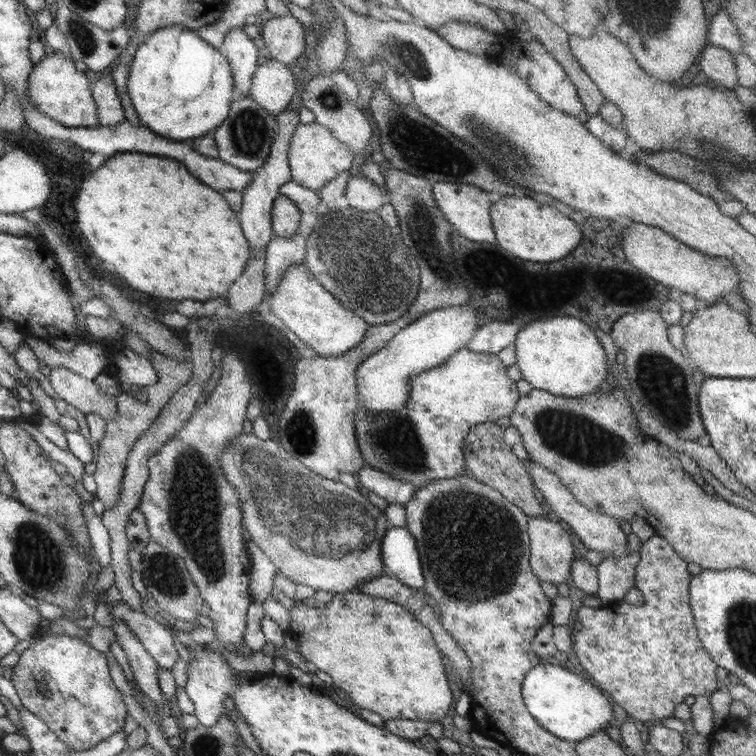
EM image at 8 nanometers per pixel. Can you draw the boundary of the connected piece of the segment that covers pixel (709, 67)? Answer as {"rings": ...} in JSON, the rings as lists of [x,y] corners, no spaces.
{"rings":[[[706,44],[700,56],[701,70],[708,75],[710,79],[721,81],[724,88],[736,90],[738,86],[738,74],[736,74],[736,65],[733,62],[733,53],[720,48]]]}

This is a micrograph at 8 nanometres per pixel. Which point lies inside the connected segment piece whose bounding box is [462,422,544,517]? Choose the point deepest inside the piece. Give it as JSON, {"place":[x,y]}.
{"place":[488,459]}

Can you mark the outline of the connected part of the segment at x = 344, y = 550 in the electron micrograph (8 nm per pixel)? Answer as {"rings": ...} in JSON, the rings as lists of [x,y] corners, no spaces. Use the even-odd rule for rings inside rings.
{"rings":[[[243,431],[242,434],[238,434],[236,441],[224,448],[220,458],[218,458],[218,463],[220,463],[228,482],[232,483],[234,489],[238,491],[238,497],[240,497],[240,503],[242,503],[242,526],[250,533],[251,541],[263,550],[263,553],[270,558],[277,570],[280,570],[293,584],[308,586],[316,591],[326,590],[331,593],[345,593],[352,591],[352,588],[356,588],[364,582],[368,582],[370,578],[378,578],[378,576],[387,574],[382,564],[382,547],[380,546],[382,546],[382,540],[386,536],[386,530],[390,527],[388,519],[386,519],[385,511],[380,511],[380,508],[372,505],[366,497],[366,493],[361,489],[352,489],[340,480],[330,480],[312,472],[271,439],[262,440],[253,432]]]}

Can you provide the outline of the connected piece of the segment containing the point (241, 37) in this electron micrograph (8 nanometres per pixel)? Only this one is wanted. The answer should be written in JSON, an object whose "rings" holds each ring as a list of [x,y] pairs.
{"rings":[[[244,27],[232,28],[224,38],[222,52],[231,66],[235,87],[242,96],[248,96],[259,64],[259,52],[253,39]]]}

